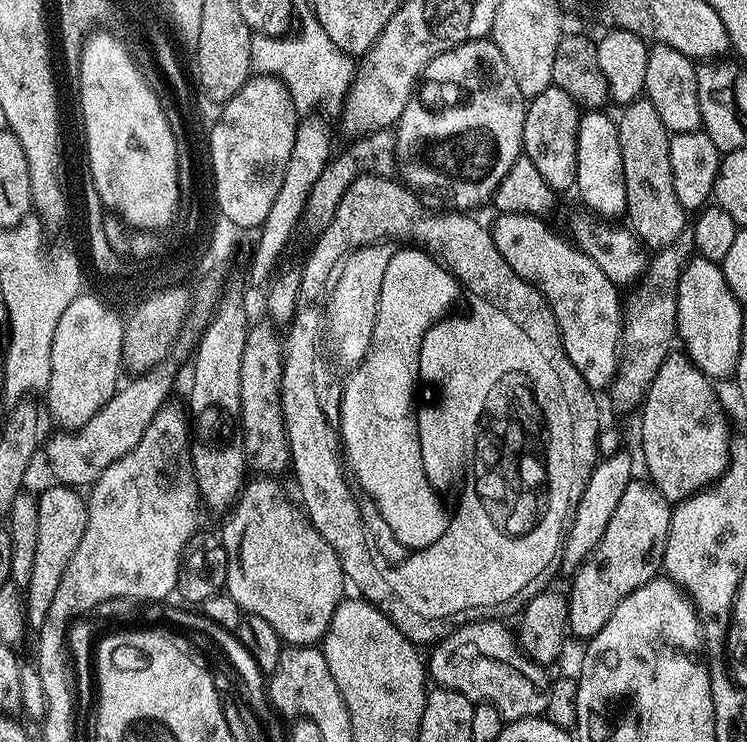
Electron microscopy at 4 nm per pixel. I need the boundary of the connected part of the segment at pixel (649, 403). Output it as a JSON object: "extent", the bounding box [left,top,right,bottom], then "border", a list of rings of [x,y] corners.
{"extent":[640,350,730,502],"border":[[[673,350],[658,366],[654,382],[643,401],[644,413],[640,416],[640,448],[644,451],[644,464],[648,467],[647,479],[670,502],[679,502],[714,483],[728,469],[730,431],[716,401],[713,381],[699,372],[692,359],[683,351]]]}

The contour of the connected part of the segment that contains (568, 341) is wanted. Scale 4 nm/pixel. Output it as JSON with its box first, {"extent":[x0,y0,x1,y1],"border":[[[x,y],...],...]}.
{"extent":[490,212,626,390],"border":[[[502,212],[502,213],[499,213],[499,215],[497,215],[495,218],[497,220],[494,221],[493,224],[490,224],[490,231],[491,231],[492,237],[494,238],[494,246],[498,246],[498,254],[502,254],[502,258],[506,258],[506,262],[510,266],[510,270],[514,270],[514,274],[518,274],[518,278],[522,278],[523,280],[525,280],[527,284],[532,284],[533,286],[535,286],[535,288],[538,289],[540,293],[546,298],[546,302],[550,306],[550,310],[552,311],[552,313],[554,314],[554,318],[558,322],[558,330],[560,331],[560,337],[562,338],[562,346],[566,350],[566,354],[570,358],[570,362],[574,362],[574,366],[578,370],[578,374],[582,374],[582,378],[587,382],[587,384],[590,385],[590,387],[592,387],[593,390],[601,390],[600,388],[607,389],[609,385],[611,385],[612,380],[615,379],[616,372],[619,371],[620,369],[620,361],[622,359],[622,337],[624,334],[624,318],[625,318],[626,312],[625,312],[625,309],[622,307],[622,300],[620,304],[619,294],[616,293],[616,292],[619,292],[617,285],[612,284],[610,282],[610,278],[606,278],[606,274],[602,274],[602,270],[598,270],[598,266],[593,262],[593,260],[591,260],[586,254],[582,254],[579,248],[577,248],[575,244],[569,242],[567,239],[565,239],[563,235],[561,235],[562,237],[560,237],[558,233],[551,232],[551,230],[548,229],[547,226],[543,224],[545,221],[541,219],[541,217],[527,216],[526,214],[506,214],[505,212]]]}

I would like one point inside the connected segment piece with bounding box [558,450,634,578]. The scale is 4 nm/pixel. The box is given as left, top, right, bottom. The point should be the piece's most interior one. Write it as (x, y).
(590, 515)

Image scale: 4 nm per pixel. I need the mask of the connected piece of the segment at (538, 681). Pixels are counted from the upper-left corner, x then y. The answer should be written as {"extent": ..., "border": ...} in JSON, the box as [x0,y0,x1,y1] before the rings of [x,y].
{"extent":[426,620,550,721],"border":[[[502,620],[478,621],[457,628],[454,635],[437,643],[426,660],[426,672],[439,687],[471,694],[477,701],[493,704],[505,721],[544,716],[548,711],[550,676],[520,651],[514,632]]]}

